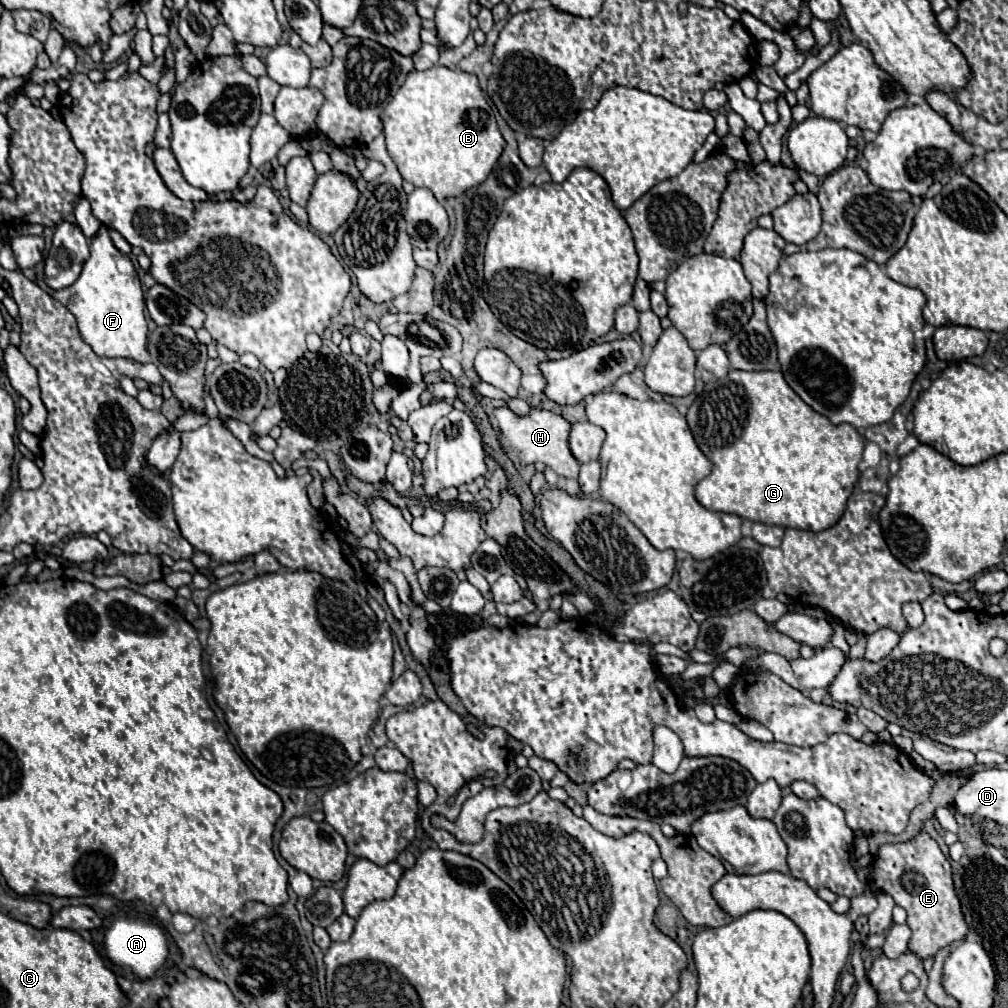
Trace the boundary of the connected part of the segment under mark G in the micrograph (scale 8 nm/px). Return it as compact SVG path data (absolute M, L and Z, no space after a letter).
M730 370L726 378L720 378L716 382L708 382L704 386L704 390L696 396L696 400L692 402L692 406L688 408L688 426L690 432L698 444L698 448L704 452L704 456L712 462L712 472L702 478L696 488L694 488L694 496L696 500L708 508L708 510L716 510L716 512L728 512L728 514L736 514L740 518L752 520L752 522L762 522L762 524L776 524L776 526L784 526L784 528L800 528L800 530L826 530L830 526L834 526L834 522L838 522L838 518L842 518L844 508L846 508L846 500L852 494L856 480L860 476L858 472L858 464L862 462L862 450L864 450L864 438L856 432L856 428L852 428L850 424L838 424L834 426L826 416L818 414L816 410L812 410L804 400L800 400L800 396L786 384L782 372L772 372L772 370L764 370L764 372L742 372L742 370Z

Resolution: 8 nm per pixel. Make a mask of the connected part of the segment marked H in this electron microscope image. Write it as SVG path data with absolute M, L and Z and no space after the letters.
M498 406L492 410L490 422L496 432L500 432L500 442L510 458L518 458L520 464L536 464L544 462L548 468L552 468L558 476L564 478L578 478L580 464L570 454L568 448L568 434L570 434L570 422L566 422L560 414L542 410L542 408L530 408L526 416L518 416L508 406Z

